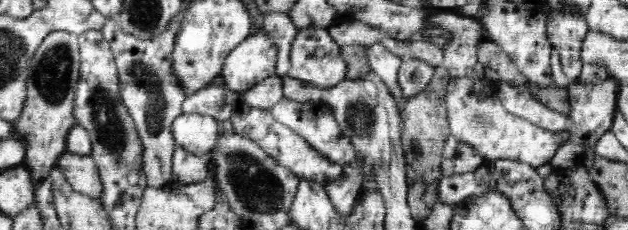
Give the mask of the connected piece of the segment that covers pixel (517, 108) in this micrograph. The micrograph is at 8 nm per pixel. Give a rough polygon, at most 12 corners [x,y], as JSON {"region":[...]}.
{"region":[[498,82],[505,108],[550,134],[565,131],[565,115],[532,100],[526,85]]}

